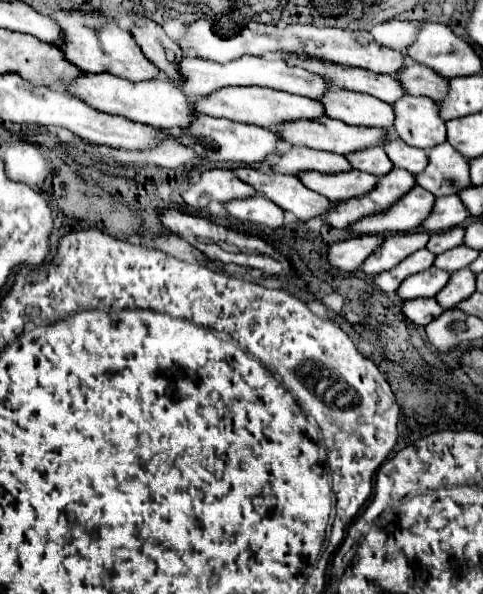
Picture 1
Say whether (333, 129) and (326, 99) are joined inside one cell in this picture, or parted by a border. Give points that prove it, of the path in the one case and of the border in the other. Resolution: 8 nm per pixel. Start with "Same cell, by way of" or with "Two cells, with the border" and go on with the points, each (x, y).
Two cells, with the border (324, 115), (328, 116), (329, 118), (332, 118), (333, 120), (340, 120), (342, 123), (345, 124), (362, 127), (382, 128), (390, 132)

